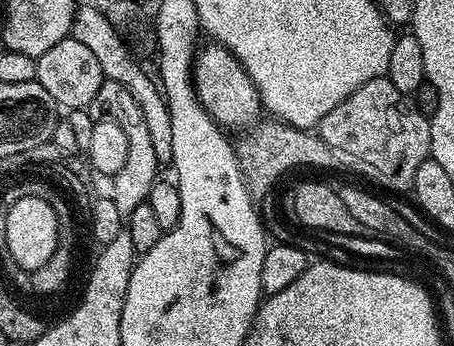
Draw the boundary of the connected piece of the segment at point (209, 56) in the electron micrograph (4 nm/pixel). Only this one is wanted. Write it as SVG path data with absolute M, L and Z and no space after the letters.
M211 40L208 46L198 47L193 63L193 81L195 83L195 95L201 100L201 104L213 116L213 120L222 126L224 131L239 130L247 132L260 121L265 107L259 99L259 90L253 84L249 72L218 42Z

